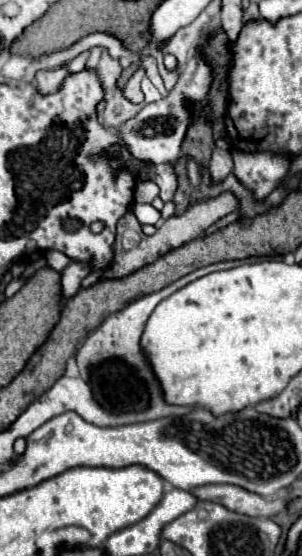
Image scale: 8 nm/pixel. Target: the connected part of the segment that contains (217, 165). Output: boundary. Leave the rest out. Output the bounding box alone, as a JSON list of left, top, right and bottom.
[210,149,232,183]

